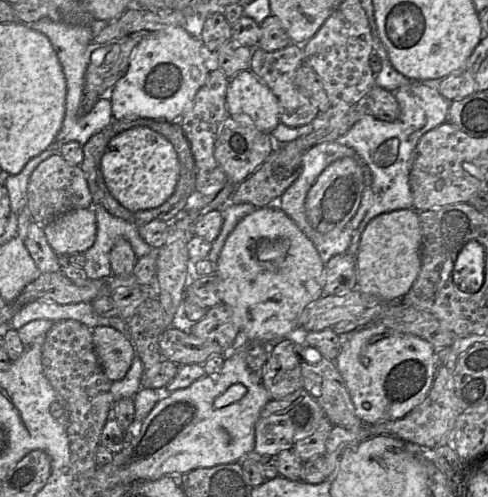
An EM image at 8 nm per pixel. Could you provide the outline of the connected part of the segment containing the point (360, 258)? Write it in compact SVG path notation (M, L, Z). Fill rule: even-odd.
M415 209L375 217L361 235L356 256L356 288L387 303L398 303L411 289L421 269L422 234Z

